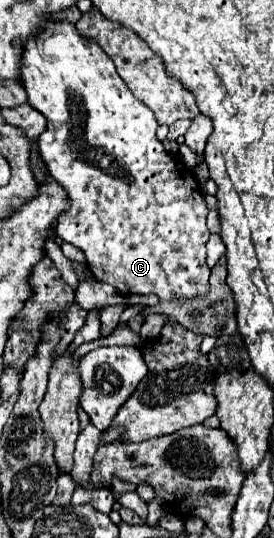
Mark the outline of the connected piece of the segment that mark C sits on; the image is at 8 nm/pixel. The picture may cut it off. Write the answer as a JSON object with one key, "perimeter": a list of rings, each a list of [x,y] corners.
{"perimeter":[[[49,20],[45,26],[45,32],[39,32],[35,38],[27,40],[25,44],[25,52],[23,52],[23,68],[21,68],[21,82],[29,94],[29,104],[41,112],[47,118],[47,130],[37,138],[39,142],[39,154],[49,170],[49,174],[61,184],[61,188],[67,194],[67,204],[69,208],[61,212],[55,232],[63,242],[73,244],[75,248],[79,248],[85,258],[87,258],[87,266],[91,270],[91,274],[105,284],[111,284],[115,290],[119,290],[125,296],[133,296],[133,294],[157,294],[161,302],[187,302],[193,298],[201,298],[205,294],[209,294],[211,286],[209,286],[209,266],[205,262],[205,244],[209,238],[209,230],[205,226],[205,218],[207,218],[207,206],[203,202],[203,194],[199,194],[199,182],[195,180],[193,172],[179,160],[175,160],[171,154],[165,152],[163,144],[155,138],[155,130],[157,130],[157,120],[153,116],[153,112],[139,102],[131,90],[125,86],[123,78],[117,74],[115,64],[111,62],[111,58],[93,42],[87,40],[83,36],[79,36],[79,32],[75,30],[75,24],[71,22],[55,22]]]}

